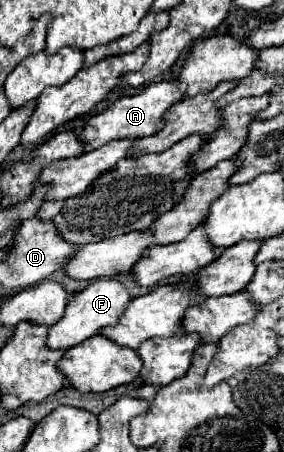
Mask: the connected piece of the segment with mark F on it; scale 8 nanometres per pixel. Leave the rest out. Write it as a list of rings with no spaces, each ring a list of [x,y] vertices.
[[[97,279],[85,291],[73,295],[69,299],[63,317],[53,327],[49,327],[47,345],[51,349],[71,349],[73,345],[97,335],[101,327],[115,325],[119,321],[119,317],[123,315],[125,305],[129,301],[131,301],[131,295],[129,295],[129,291],[125,289],[123,283],[119,283],[115,279]]]

